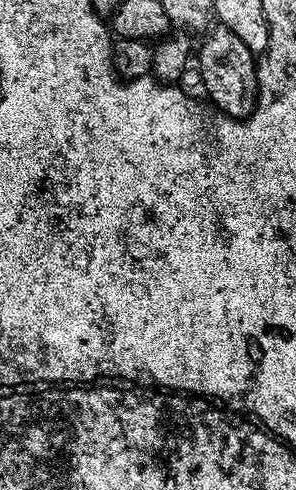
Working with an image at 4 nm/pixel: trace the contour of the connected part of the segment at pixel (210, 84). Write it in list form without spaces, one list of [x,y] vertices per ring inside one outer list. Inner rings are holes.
[[[214,26],[201,37],[202,45],[196,48],[196,64],[202,75],[202,84],[210,95],[209,103],[219,113],[235,118],[245,118],[254,109],[258,98],[258,65],[256,54],[232,34],[232,30]],[[203,39],[203,40],[202,40]],[[214,104],[215,105],[214,105]]]

